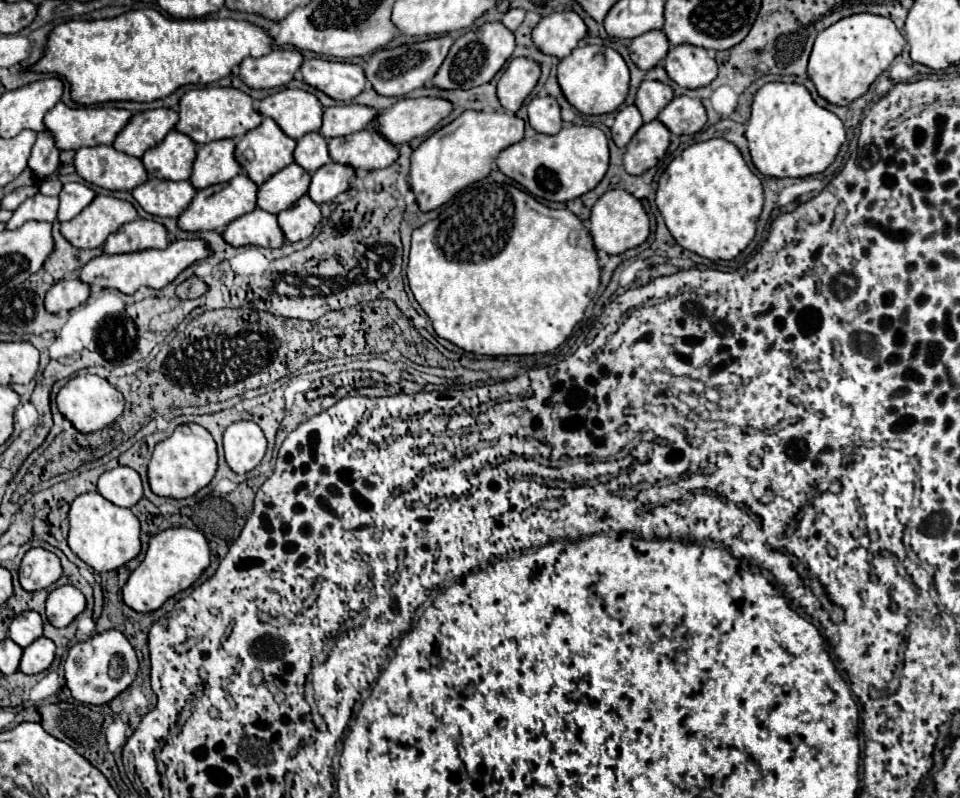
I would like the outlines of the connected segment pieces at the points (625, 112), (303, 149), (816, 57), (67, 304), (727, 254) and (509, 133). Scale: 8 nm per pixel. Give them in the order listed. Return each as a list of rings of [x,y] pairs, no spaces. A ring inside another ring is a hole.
[[[636,106],[622,108],[616,114],[616,120],[614,120],[614,126],[612,126],[612,140],[616,142],[616,146],[624,148],[642,124],[644,124],[644,120],[642,120]]]
[[[308,132],[300,140],[296,140],[296,148],[292,156],[298,166],[302,166],[308,174],[312,174],[320,166],[330,162],[328,140],[320,132]]]
[[[876,14],[848,16],[816,36],[808,62],[808,74],[816,86],[818,96],[836,106],[848,106],[866,94],[870,84],[890,66],[904,46],[906,40],[892,20]]]
[[[68,278],[68,280],[58,280],[44,298],[44,306],[48,312],[58,314],[58,312],[68,312],[82,302],[86,302],[90,296],[90,286],[80,282],[78,278]]]
[[[712,138],[686,148],[668,164],[658,180],[656,206],[682,248],[710,260],[732,260],[756,234],[764,192],[740,150],[724,138]]]
[[[466,110],[456,120],[428,136],[414,152],[410,166],[410,190],[416,196],[418,208],[422,212],[430,212],[446,204],[454,194],[464,190],[466,186],[486,178],[492,170],[498,154],[520,142],[524,138],[524,120],[514,114],[500,112],[476,112]]]

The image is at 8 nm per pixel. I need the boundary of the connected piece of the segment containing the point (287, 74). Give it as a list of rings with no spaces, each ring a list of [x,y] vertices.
[[[274,48],[260,58],[244,58],[238,66],[238,76],[250,88],[278,88],[294,78],[302,60],[302,54],[296,50]]]

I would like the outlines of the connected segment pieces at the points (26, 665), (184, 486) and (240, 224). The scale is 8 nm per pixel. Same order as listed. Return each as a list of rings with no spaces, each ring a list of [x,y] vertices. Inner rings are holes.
[[[40,636],[28,648],[24,648],[24,654],[22,654],[22,660],[20,660],[20,670],[24,674],[40,674],[40,672],[44,672],[52,664],[54,652],[56,652],[54,642],[50,638]]]
[[[182,424],[178,426],[170,438],[162,440],[152,454],[148,464],[148,482],[154,494],[166,498],[190,498],[198,490],[210,484],[218,468],[218,450],[212,434],[198,424]]]
[[[258,208],[232,220],[222,232],[222,238],[234,248],[248,244],[278,248],[284,242],[284,234],[276,222],[276,216]]]

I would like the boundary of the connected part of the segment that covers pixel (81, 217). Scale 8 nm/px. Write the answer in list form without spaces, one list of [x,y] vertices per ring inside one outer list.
[[[96,196],[76,218],[60,224],[60,234],[76,248],[100,248],[108,234],[136,218],[136,208],[130,202]]]

